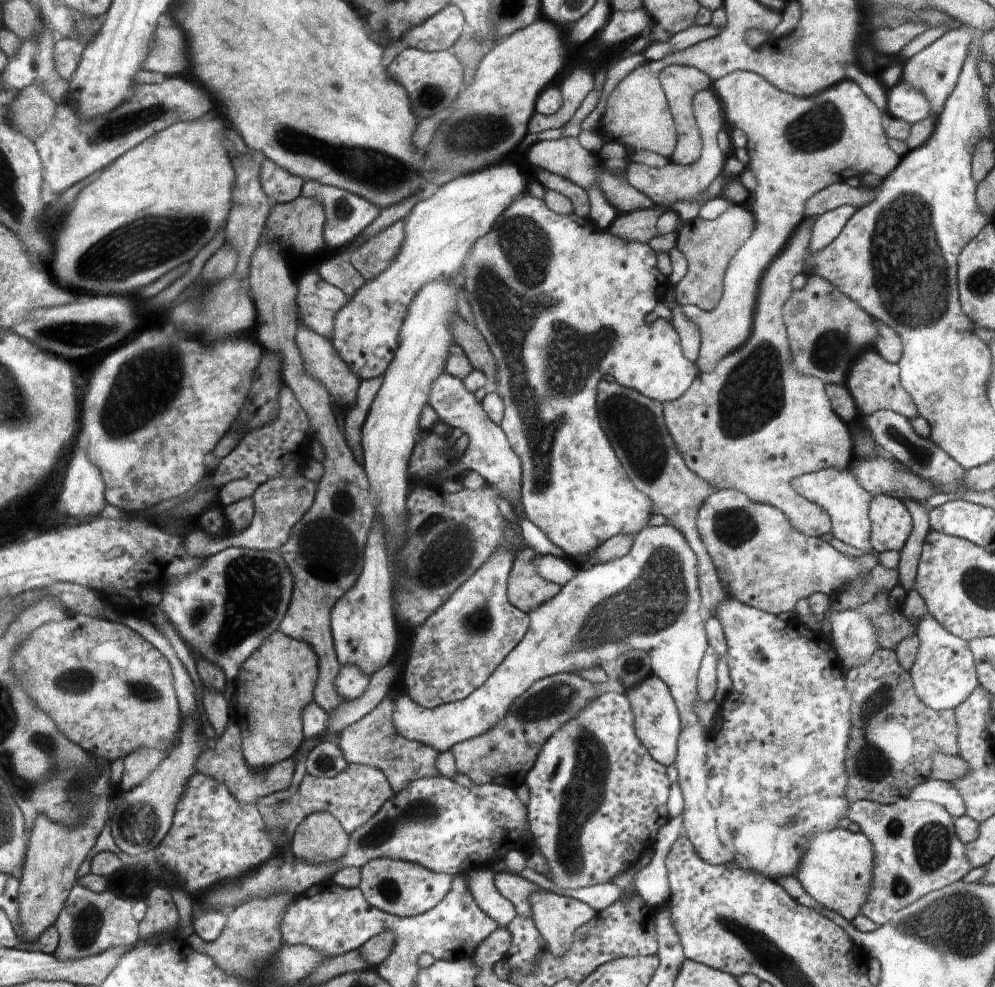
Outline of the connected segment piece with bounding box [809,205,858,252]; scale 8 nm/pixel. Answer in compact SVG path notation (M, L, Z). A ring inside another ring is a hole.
M843 205L835 210L822 214L816 222L814 222L814 232L810 236L809 248L814 250L822 250L826 248L830 242L833 242L838 234L844 229L848 220L858 210L858 206Z

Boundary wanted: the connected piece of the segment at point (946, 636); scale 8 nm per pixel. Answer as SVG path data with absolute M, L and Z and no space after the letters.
M930 614L924 616L917 629L920 642L918 655L908 669L914 682L915 693L920 701L936 712L954 710L979 686L968 641L947 632Z

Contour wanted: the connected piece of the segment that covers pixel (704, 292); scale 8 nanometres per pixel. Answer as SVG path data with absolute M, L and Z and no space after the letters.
M732 204L726 212L722 212L714 220L702 220L697 217L685 221L680 232L677 232L677 248L687 259L688 272L674 287L673 300L681 306L698 306L706 312L717 308L724 291L722 278L726 275L736 252L751 239L755 228L754 214L748 210L746 204Z

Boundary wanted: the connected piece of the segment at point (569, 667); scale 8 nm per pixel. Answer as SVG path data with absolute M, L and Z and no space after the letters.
M675 525L647 526L636 534L634 544L630 552L618 560L606 562L606 564L594 564L577 569L576 574L568 580L559 595L554 596L539 608L528 612L532 616L532 628L528 628L528 636L524 636L524 644L504 660L504 668L480 688L480 692L474 692L467 699L460 702L442 704L434 709L426 709L415 704L410 697L404 695L394 696L392 704L392 720L396 733L407 740L426 744L430 748L443 753L455 747L461 741L475 739L491 730L511 709L520 696L524 695L528 688L539 683L546 676L559 673L574 673L586 668L604 667L606 664L615 663L619 655L633 648L644 650L650 655L652 661L652 674L662 680L672 696L679 714L680 735L678 736L676 759L674 765L678 771L678 781L682 797L684 797L684 812L682 826L684 836L698 850L708 864L727 865L734 862L732 854L726 850L726 846L720 842L716 826L716 814L704 794L698 796L698 800L690 800L688 790L700 788L704 792L702 776L698 772L704 770L706 762L706 736L704 728L707 727L696 709L696 686L699 686L698 668L702 667L702 656L706 650L706 634L704 634L704 620L700 616L700 592L698 582L697 560L691 550L684 534Z

